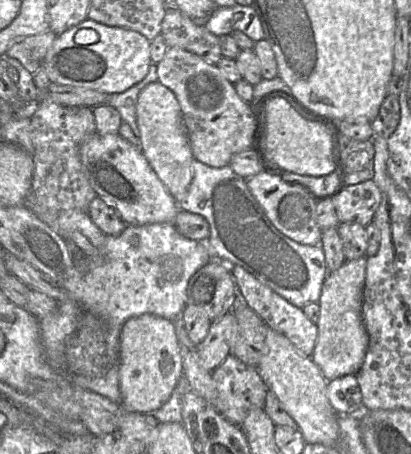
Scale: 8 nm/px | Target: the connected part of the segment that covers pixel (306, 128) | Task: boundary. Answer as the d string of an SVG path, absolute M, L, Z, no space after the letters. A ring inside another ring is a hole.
M280 97L269 98L264 105L264 111L265 119L259 137L259 147L267 161L311 177L333 172L335 166L330 154L330 135L321 124L305 120Z

